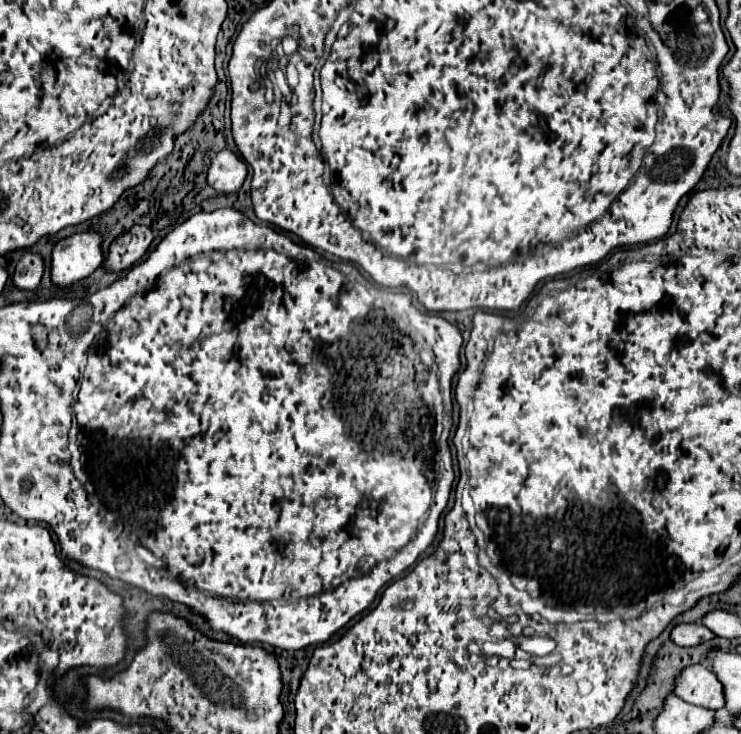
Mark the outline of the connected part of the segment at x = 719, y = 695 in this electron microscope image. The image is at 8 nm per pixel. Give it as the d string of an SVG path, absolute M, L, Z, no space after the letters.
M701 664L687 666L679 674L675 694L689 704L711 710L719 710L725 706L723 684L709 666L701 666Z

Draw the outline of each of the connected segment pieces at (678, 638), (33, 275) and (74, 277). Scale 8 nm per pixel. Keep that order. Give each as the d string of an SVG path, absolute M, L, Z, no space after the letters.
M695 622L695 624L679 624L673 628L671 632L671 640L677 644L677 646L697 646L697 644L703 644L707 640L715 638L715 634L703 626L701 622Z
M25 250L15 268L13 284L21 290L35 290L41 282L41 276L43 276L43 258L39 254Z
M87 230L71 234L59 240L53 248L51 280L57 286L69 286L81 278L87 278L103 262L103 236Z

